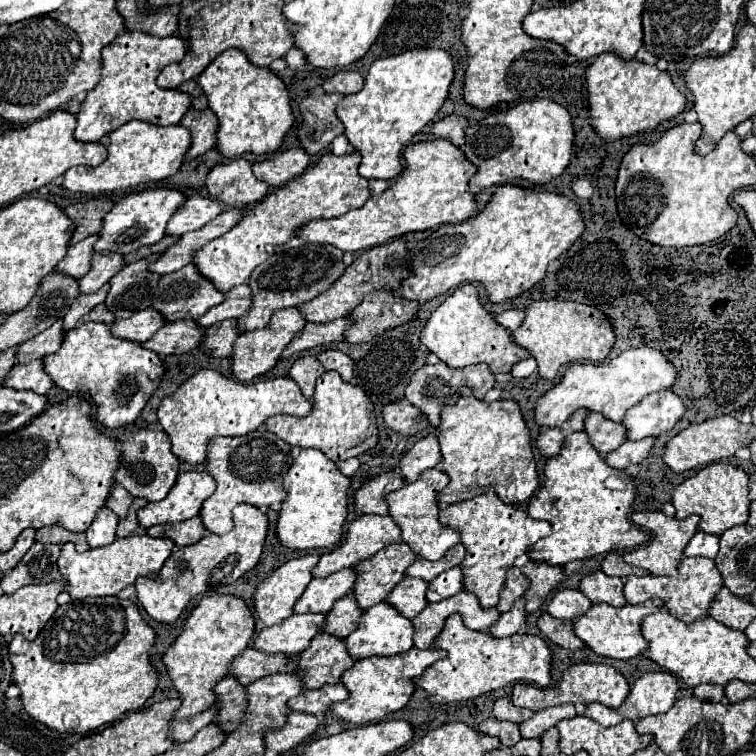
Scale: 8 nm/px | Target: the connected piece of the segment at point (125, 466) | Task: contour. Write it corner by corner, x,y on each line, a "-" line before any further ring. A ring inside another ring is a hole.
141,429
131,441
123,443
121,451
123,451
123,457
121,457
121,467
115,475
115,481
121,483
135,497
145,497
147,501
165,499
179,475
179,459
171,451
171,441
167,433

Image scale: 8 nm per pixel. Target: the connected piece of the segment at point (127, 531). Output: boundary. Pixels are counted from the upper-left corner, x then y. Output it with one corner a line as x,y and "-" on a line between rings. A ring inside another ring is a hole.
135,499
133,505
129,507
129,515
125,519
119,521
119,527
117,527
117,537
129,537
129,535
139,535
139,533
145,533
143,527
137,525
137,511
141,507
145,507
147,501
145,499

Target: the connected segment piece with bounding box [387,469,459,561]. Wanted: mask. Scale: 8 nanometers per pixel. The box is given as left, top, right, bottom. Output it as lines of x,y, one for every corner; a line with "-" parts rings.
429,469
417,481
387,495
389,513
395,519
395,523
401,527
403,541
407,541
419,557
429,559
429,561
439,559
441,555
445,555
447,549
451,549
451,545
459,543
459,529
449,529
445,525
439,525
437,493
447,485
447,481
449,481
447,473
443,473
439,469

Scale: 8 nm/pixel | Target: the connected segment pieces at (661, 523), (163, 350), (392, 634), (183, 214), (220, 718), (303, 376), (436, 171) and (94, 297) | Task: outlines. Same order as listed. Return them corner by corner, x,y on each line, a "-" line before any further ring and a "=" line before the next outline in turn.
641,511
641,513
633,513
631,519
637,525
641,525
645,531
653,533
653,541
647,541
645,545
641,545
639,549
635,549
631,553
625,553
623,559
629,565
643,567
643,569
651,571
653,575
675,575
677,567
679,567
679,563
683,559
683,549
687,547
687,541
691,541
691,537
699,529
699,517
691,515
691,517
683,519
683,521
679,521
675,517
667,517
665,513
659,513
659,511
=
183,319
183,321
171,321
171,325
163,325
159,333
155,333
143,347
159,353
159,355
181,355
189,353
199,347
199,341
203,341
203,333
207,329
197,325
197,321
=
383,601
379,605
373,605
371,609
365,609
359,629
355,629
347,637
347,649
355,659
363,659
369,655
395,655
409,651
413,647
413,633
415,633
413,621
403,617
401,613
395,613
395,609
391,609
391,605
=
193,195
187,203
171,217
167,225
167,235
185,235
189,231
197,231
223,213
223,207
217,199
=
227,675
213,691
219,697
219,715
215,717
215,723
219,723
225,733
231,733
239,727
239,721
243,721
243,709
247,709
247,685
241,685
235,677
=
309,355
309,357
299,357
299,359
293,363
291,371
289,371
291,379
295,379
295,383
301,387
303,395
305,395
309,401
313,399
313,393
315,393
315,381
317,381
323,373
325,373
325,369
323,369
321,361
319,361
317,357
313,357
313,355
=
443,137
419,141
407,145
403,157
407,161
405,169
385,193
371,195
363,207
337,219
313,219
305,223
299,237
313,243
333,243
341,251
359,251
387,243
389,239
411,231
425,231
445,223
461,223
477,213
475,197
467,191
469,179
475,175
475,165
463,157
457,145
=
107,283
107,285
103,285
103,287
101,287
99,291
95,291
95,293
79,295
79,297
73,301
71,309
67,311
67,315
63,317
63,321
65,321
65,329
69,331
69,329
77,327
79,319
81,319
85,313
89,313
95,305
103,303
103,301
105,301
105,297
107,297
107,289
109,289
109,283

